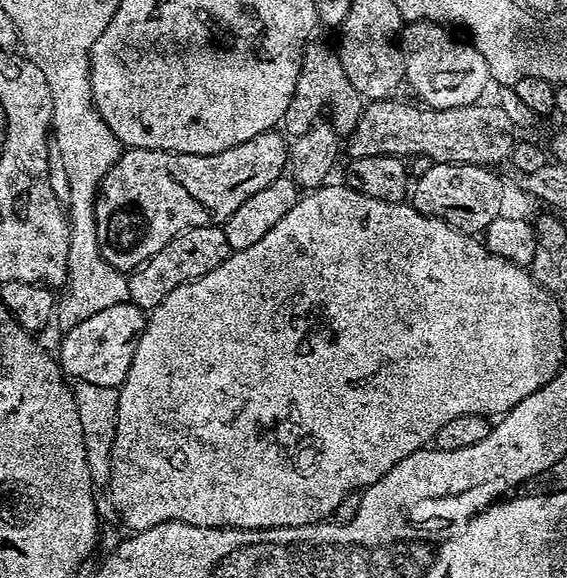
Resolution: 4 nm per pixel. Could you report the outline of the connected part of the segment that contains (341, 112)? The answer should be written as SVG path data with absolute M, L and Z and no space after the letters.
M312 39L303 49L303 70L299 72L293 99L289 99L289 107L285 111L281 125L292 138L297 138L305 131L309 131L312 125L322 118L319 116L324 109L327 112L326 120L335 132L349 135L361 119L364 104L365 98L355 90L353 83L349 83L349 75L345 75L345 67L341 67L338 52L332 46L330 49L329 46L322 45L318 39Z

